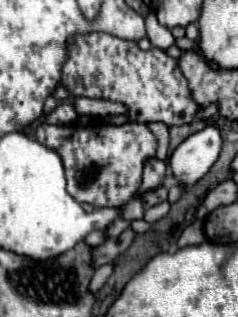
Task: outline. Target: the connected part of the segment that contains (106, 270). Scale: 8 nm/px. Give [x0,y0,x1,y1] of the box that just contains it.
[89,262,114,293]

